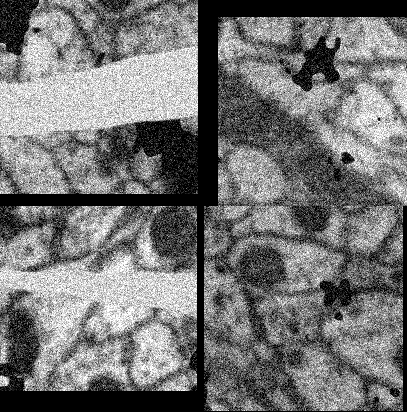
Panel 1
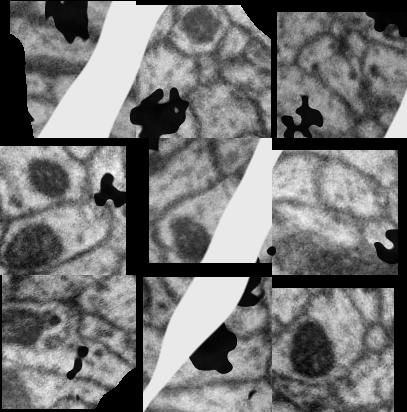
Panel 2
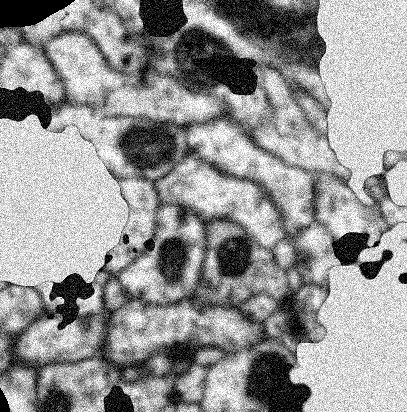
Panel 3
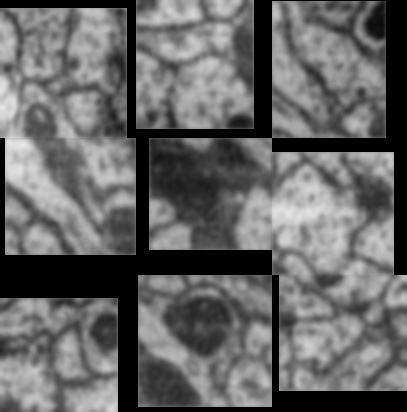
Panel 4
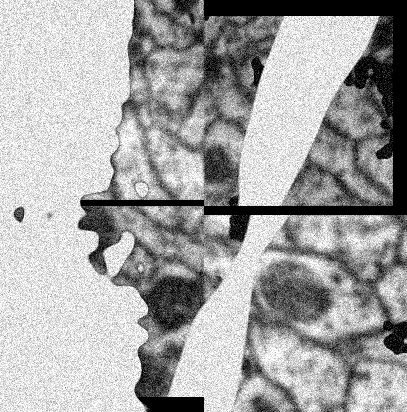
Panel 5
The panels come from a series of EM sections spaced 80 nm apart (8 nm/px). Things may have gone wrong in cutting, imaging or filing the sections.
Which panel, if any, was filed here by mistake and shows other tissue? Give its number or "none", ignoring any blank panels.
none

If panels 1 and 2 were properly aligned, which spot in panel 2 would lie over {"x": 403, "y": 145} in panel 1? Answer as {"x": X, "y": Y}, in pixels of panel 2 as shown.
{"x": 385, "y": 208}

